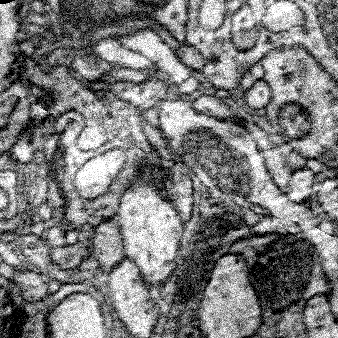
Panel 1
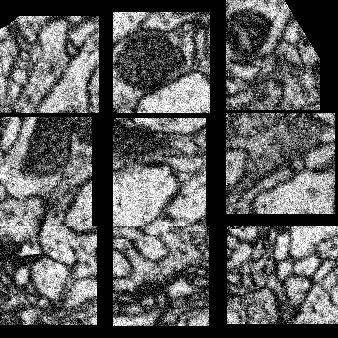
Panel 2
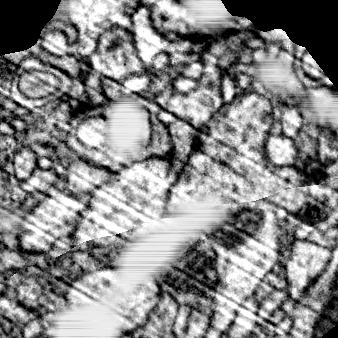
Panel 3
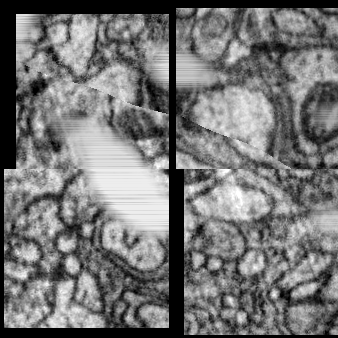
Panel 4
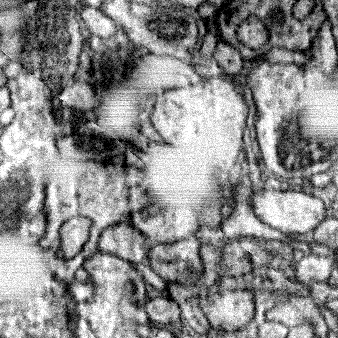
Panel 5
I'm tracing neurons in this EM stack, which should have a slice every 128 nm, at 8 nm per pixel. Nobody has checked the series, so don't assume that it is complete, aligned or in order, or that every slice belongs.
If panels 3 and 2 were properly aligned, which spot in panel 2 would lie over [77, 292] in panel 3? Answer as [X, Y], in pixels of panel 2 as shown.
[200, 122]

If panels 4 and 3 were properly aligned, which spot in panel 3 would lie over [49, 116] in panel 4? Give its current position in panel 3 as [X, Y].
[283, 182]

